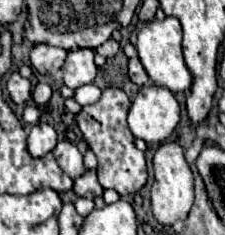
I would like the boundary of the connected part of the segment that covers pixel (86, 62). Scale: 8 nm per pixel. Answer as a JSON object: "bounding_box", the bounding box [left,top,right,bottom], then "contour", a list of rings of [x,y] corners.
{"bounding_box":[63,48,97,90],"contour":[[[83,48],[83,50],[73,50],[67,54],[67,60],[63,64],[63,82],[75,90],[83,84],[91,84],[97,74],[97,66],[93,62],[95,50]]]}

